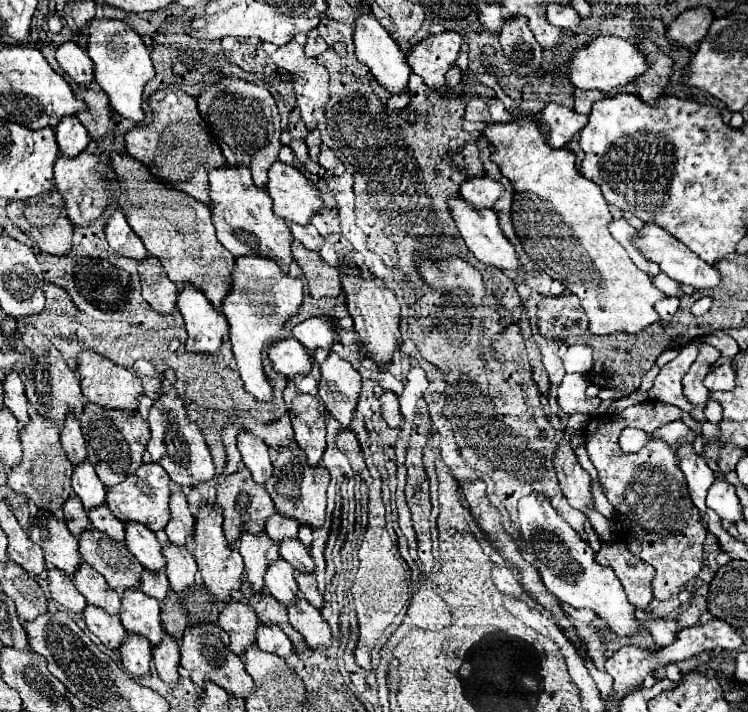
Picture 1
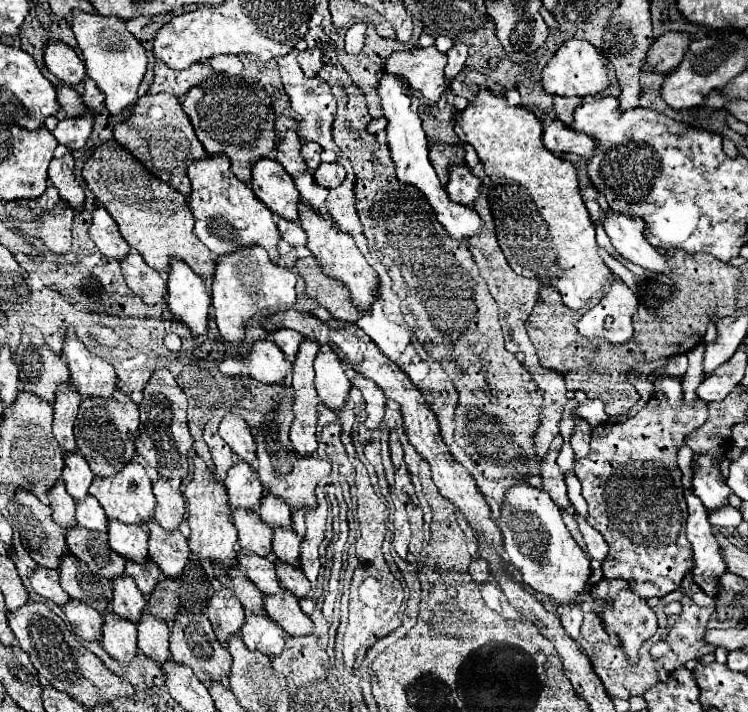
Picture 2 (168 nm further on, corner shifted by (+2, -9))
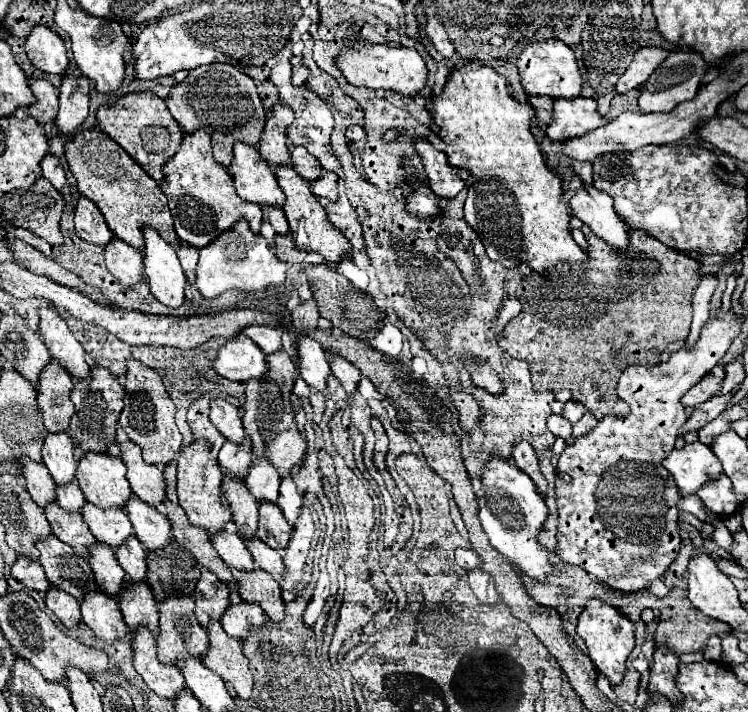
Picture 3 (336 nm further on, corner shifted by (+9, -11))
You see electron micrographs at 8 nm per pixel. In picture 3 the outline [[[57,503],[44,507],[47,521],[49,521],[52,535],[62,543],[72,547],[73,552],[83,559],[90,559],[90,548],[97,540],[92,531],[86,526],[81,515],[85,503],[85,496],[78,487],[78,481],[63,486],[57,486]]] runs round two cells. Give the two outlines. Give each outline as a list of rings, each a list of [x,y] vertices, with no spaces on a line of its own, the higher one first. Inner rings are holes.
[[[77,480],[63,486],[57,486],[56,492],[57,505],[69,513],[81,514],[83,506],[88,503],[81,492],[81,488],[78,487]]]
[[[57,503],[45,506],[44,512],[53,531],[52,535],[55,535],[62,543],[71,546],[75,554],[89,560],[90,548],[95,546],[97,540],[86,526],[82,515],[69,513]]]

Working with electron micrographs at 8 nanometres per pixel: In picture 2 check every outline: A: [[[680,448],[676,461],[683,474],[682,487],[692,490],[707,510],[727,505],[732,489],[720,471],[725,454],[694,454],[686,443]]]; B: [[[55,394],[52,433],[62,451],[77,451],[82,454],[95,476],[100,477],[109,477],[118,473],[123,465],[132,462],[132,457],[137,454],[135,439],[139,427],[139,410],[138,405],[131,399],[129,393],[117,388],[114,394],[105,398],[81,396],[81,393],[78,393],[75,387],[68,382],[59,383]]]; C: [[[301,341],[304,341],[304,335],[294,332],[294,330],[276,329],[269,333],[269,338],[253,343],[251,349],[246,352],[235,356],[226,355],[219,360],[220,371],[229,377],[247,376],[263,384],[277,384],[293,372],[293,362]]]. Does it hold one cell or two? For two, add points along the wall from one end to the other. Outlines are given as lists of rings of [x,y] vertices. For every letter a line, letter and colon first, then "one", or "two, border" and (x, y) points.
A: two, border (694, 454), (690, 462), (691, 489)
B: two, border (82, 396), (72, 428), (77, 450)
C: two, border (268, 339), (280, 351), (292, 363)

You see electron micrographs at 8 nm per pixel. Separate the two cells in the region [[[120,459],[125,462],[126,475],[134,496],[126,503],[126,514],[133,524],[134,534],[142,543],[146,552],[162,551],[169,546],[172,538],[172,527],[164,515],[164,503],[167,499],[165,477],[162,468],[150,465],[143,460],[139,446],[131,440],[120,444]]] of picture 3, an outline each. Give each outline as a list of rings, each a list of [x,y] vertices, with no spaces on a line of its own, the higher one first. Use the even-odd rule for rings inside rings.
[[[131,440],[120,445],[120,459],[125,462],[127,479],[134,496],[153,509],[164,511],[167,487],[162,468],[146,463],[141,449]]]
[[[136,496],[129,499],[125,510],[146,552],[162,551],[169,546],[173,539],[172,527],[164,511],[153,509]]]

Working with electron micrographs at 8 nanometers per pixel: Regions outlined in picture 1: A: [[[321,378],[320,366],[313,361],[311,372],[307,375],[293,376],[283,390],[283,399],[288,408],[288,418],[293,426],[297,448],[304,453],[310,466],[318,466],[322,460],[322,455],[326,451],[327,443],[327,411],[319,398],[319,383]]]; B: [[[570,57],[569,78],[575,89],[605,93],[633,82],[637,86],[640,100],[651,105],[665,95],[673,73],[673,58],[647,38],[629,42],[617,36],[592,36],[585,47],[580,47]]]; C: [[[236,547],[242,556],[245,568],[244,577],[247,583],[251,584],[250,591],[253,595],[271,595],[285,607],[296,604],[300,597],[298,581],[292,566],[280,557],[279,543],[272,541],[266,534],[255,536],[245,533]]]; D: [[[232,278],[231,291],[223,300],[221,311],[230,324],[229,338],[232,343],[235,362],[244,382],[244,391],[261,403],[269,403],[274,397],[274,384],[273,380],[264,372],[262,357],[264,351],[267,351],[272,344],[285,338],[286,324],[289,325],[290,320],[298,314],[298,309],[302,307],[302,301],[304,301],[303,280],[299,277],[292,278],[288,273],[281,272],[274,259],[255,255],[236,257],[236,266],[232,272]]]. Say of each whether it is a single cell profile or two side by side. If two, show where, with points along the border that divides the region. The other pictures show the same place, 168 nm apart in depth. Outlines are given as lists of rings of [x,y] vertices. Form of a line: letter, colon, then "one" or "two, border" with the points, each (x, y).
A: one
B: two, border (636, 42), (651, 65), (633, 82)
C: two, border (279, 556), (265, 570), (263, 576), (265, 587), (269, 594)
D: one

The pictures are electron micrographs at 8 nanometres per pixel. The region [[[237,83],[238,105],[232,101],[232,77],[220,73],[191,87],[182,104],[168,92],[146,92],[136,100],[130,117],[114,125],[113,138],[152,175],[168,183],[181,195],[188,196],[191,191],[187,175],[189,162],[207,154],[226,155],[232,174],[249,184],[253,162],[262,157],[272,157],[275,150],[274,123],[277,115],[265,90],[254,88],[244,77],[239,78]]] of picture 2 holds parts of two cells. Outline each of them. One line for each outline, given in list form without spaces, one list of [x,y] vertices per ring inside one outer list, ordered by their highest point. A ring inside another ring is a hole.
[[[220,73],[191,87],[181,105],[206,153],[226,155],[232,174],[249,184],[253,162],[262,157],[272,157],[275,150],[274,123],[277,115],[272,109],[272,99],[265,90],[254,88],[244,77],[239,78],[237,83],[238,105],[232,101],[232,77]]]
[[[146,92],[136,100],[133,109],[126,121],[114,125],[113,138],[128,149],[152,175],[168,183],[181,195],[188,196],[191,191],[187,175],[188,164],[204,158],[207,153],[198,141],[192,122],[184,113],[180,101],[168,92],[155,94]]]

